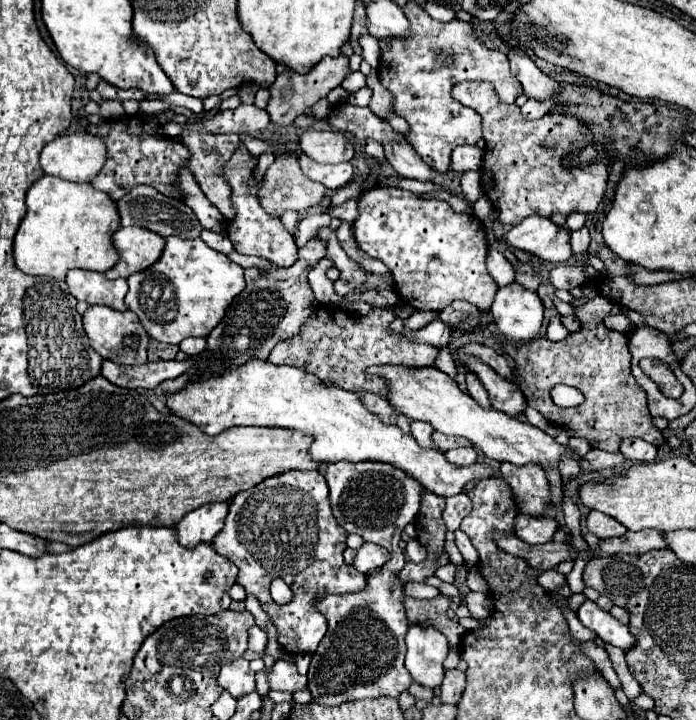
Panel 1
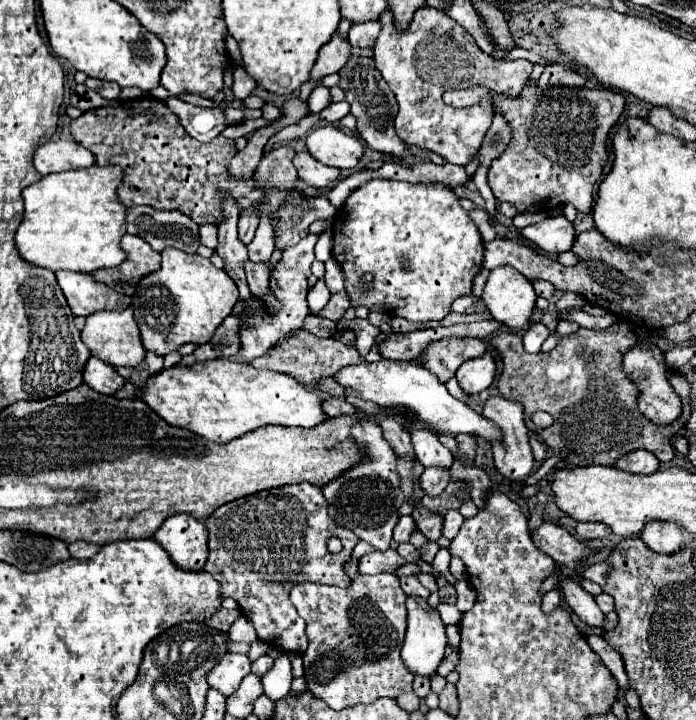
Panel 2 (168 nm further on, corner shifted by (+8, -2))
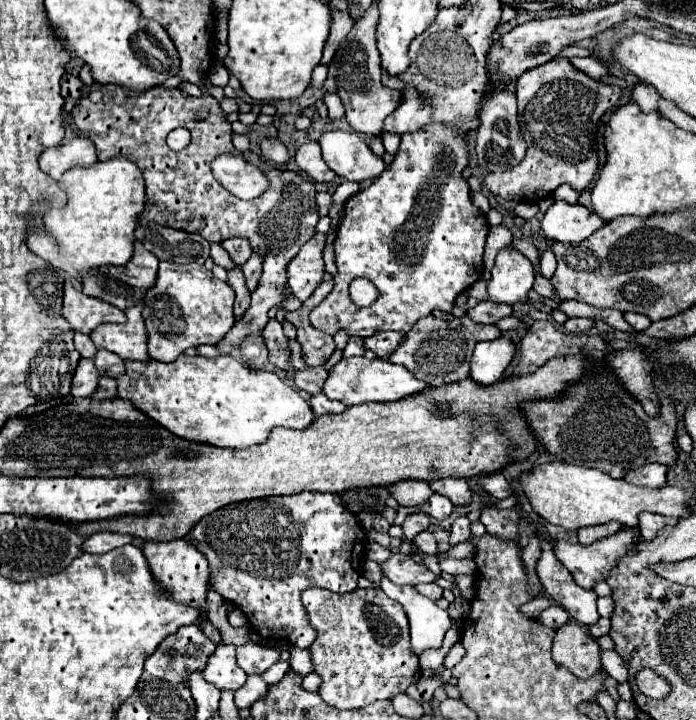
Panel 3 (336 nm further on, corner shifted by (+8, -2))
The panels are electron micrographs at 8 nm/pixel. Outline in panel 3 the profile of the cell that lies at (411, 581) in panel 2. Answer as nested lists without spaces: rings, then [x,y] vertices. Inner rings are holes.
[[[420,583],[420,585],[414,585],[422,595],[426,597],[432,597],[434,601],[442,597],[442,589],[436,585],[436,583]]]

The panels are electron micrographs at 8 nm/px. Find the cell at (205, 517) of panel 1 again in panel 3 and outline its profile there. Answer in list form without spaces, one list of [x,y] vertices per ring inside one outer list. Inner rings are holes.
[[[178,537],[178,539],[162,541],[162,543],[148,541],[148,543],[144,543],[142,549],[144,549],[144,555],[148,559],[148,565],[154,573],[154,577],[168,589],[168,593],[172,593],[172,597],[180,603],[186,603],[190,607],[202,607],[202,613],[206,613],[204,599],[206,599],[206,591],[208,591],[210,569],[208,569],[208,561],[194,547],[194,543],[188,543],[186,537]]]

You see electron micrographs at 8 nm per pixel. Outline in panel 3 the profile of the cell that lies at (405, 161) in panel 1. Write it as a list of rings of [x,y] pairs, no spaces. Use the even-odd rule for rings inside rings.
[[[374,1],[366,9],[364,17],[354,25],[348,39],[336,51],[328,67],[328,77],[324,81],[324,89],[328,93],[336,93],[342,99],[346,107],[346,121],[350,123],[350,127],[368,137],[380,137],[384,133],[384,119],[400,105],[400,91],[382,87],[380,83],[380,55],[374,35],[376,23],[378,23],[378,9]]]

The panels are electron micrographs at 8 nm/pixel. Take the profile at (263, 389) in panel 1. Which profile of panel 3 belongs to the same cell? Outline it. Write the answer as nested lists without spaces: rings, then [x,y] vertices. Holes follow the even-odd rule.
[[[180,355],[172,363],[160,363],[152,359],[146,363],[126,361],[126,373],[118,377],[118,397],[132,401],[140,411],[156,419],[160,425],[164,425],[170,433],[178,437],[210,443],[216,447],[232,447],[232,449],[246,449],[250,445],[264,443],[272,427],[280,425],[280,427],[302,430],[316,419],[308,401],[300,395],[298,389],[284,383],[276,373],[250,369],[230,355],[220,355],[214,359]]]

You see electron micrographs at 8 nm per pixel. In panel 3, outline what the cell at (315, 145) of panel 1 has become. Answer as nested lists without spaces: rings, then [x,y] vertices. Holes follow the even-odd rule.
[[[324,131],[318,139],[322,159],[340,177],[348,181],[364,181],[384,171],[384,161],[376,157],[358,133]]]

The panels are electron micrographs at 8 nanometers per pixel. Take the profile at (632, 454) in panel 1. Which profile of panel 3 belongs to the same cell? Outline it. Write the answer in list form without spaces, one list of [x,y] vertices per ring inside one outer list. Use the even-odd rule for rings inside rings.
[[[648,463],[644,467],[632,469],[624,477],[632,485],[644,485],[644,487],[662,487],[666,483],[666,467],[662,463]]]

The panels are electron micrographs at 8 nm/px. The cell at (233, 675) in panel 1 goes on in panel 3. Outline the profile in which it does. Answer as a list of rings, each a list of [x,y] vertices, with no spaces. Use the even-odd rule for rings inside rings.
[[[218,645],[210,655],[208,665],[204,669],[204,679],[216,685],[220,691],[230,689],[236,691],[246,683],[246,671],[236,663],[236,647],[234,645]]]

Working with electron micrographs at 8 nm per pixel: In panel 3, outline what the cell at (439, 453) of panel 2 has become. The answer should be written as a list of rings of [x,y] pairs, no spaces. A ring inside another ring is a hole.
[[[444,477],[444,479],[432,479],[430,487],[434,493],[446,495],[454,505],[466,505],[470,501],[470,489],[466,479],[460,477]]]

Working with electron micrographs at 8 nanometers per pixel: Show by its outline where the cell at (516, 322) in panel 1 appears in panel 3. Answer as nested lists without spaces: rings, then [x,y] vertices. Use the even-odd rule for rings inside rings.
[[[502,249],[490,271],[488,299],[510,307],[522,305],[534,283],[534,269],[530,261],[518,253]]]

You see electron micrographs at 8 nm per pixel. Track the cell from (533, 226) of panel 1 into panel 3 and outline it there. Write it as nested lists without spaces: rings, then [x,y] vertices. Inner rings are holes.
[[[556,201],[540,221],[546,239],[560,243],[580,243],[602,225],[604,221],[596,213],[584,205],[570,205],[566,201]]]

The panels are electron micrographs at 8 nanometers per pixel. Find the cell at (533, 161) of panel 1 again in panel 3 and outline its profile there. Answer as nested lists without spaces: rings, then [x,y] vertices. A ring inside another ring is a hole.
[[[554,59],[532,71],[524,71],[516,81],[516,95],[520,131],[526,135],[528,151],[512,171],[488,173],[482,179],[484,185],[492,195],[526,203],[540,203],[564,183],[578,193],[586,191],[598,171],[594,131],[600,117],[618,105],[622,95],[620,87],[586,77],[568,59]]]

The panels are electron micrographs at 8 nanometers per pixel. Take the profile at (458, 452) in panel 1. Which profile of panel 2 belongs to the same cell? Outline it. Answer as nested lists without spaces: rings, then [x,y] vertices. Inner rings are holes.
[[[430,467],[430,469],[422,471],[422,475],[418,479],[418,485],[424,491],[424,495],[436,497],[446,489],[448,481],[450,481],[450,471],[438,469],[438,467]]]

